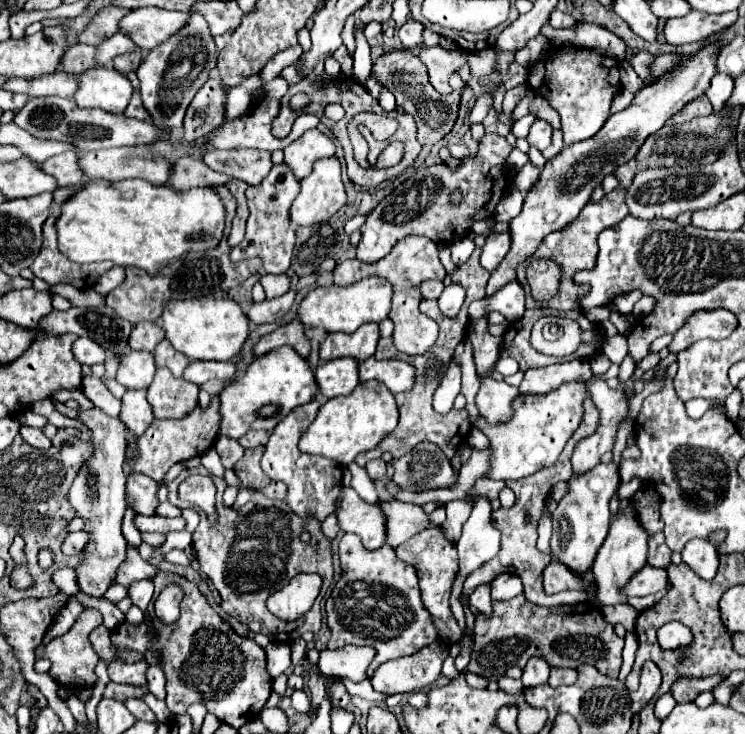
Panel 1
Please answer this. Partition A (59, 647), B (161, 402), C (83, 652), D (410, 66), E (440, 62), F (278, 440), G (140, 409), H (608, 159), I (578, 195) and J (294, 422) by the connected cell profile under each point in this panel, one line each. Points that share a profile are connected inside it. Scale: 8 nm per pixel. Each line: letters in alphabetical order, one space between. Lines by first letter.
A C
B
D
E
F J
G
H I

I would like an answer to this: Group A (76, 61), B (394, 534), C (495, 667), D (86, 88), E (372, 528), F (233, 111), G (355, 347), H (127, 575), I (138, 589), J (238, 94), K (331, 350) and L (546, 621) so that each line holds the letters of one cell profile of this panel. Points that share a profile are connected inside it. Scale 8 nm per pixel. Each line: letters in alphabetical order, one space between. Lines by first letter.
A
B
C L
D
E
F J
G K
H
I

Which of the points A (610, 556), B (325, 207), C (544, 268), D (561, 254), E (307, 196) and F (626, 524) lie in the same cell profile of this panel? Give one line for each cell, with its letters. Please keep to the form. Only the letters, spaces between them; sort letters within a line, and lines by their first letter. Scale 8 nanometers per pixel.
A F
B E
C
D

